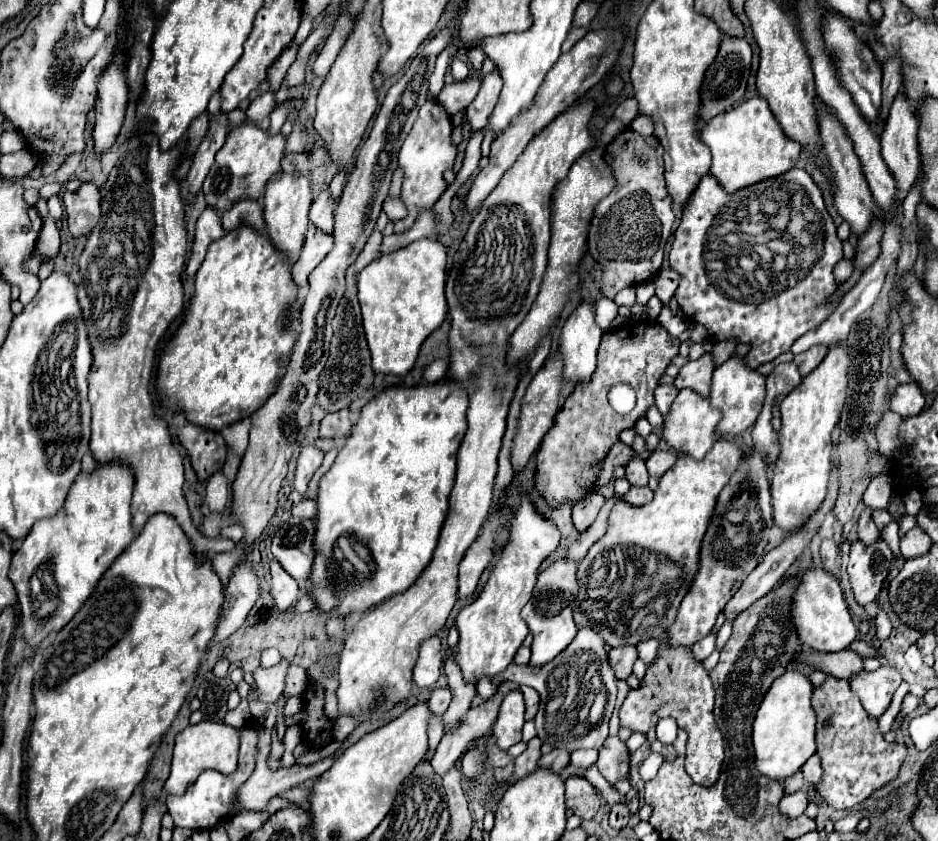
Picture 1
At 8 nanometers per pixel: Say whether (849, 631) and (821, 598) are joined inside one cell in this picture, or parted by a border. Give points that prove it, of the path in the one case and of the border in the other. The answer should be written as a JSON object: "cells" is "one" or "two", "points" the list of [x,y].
{"cells":"one","points":[[838,615]]}

